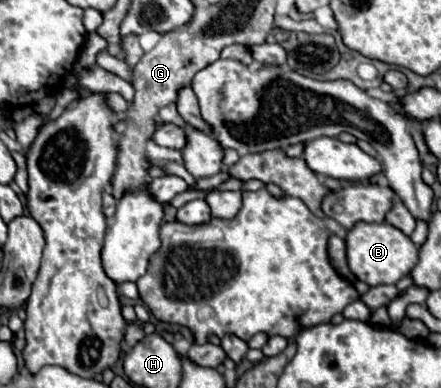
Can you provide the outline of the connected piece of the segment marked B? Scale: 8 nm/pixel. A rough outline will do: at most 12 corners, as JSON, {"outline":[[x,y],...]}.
{"outline":[[355,223],[345,237],[357,279],[395,285],[417,247],[389,223]]}

